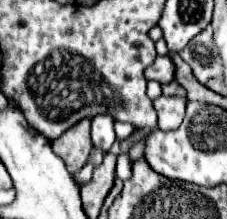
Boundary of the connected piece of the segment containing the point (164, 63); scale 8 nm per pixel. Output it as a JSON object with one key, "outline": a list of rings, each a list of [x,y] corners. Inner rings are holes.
{"outline":[[[156,56],[154,64],[144,70],[146,80],[156,80],[160,84],[168,84],[174,80],[174,64],[170,56]]]}

